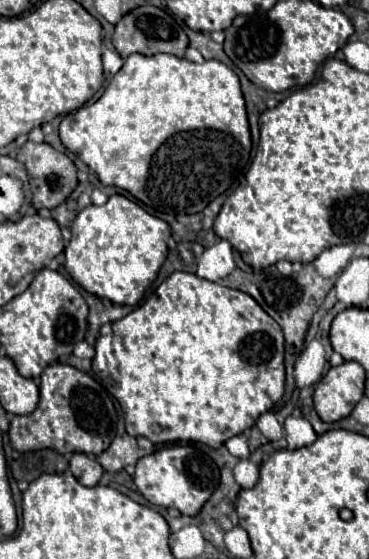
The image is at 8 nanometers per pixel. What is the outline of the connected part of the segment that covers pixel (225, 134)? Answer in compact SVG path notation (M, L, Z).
M171 54L129 56L95 104L69 112L61 120L59 134L63 146L79 156L103 186L119 186L163 214L175 214L175 210L197 214L233 186L241 170L247 170L251 154L251 132L239 76L219 60L195 64Z

